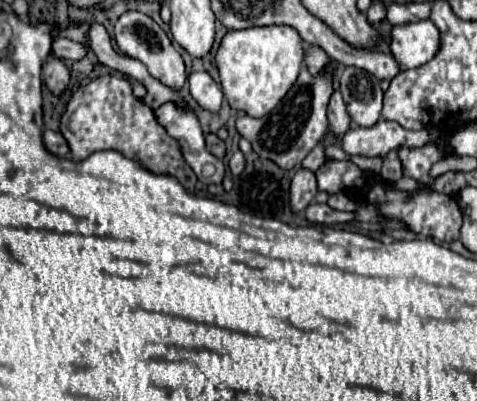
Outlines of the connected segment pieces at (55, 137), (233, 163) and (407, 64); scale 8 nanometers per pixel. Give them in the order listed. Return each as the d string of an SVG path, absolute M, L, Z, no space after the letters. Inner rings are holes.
M45 130L43 132L43 138L45 138L45 146L57 154L57 156L63 156L63 158L69 158L71 156L71 150L69 150L69 144L67 140L59 134L59 132L51 132L51 130Z
M237 150L237 152L231 156L231 160L229 160L231 174L233 174L233 176L239 176L239 174L243 172L243 166L245 166L245 156L243 156L241 150Z
M431 20L393 26L389 50L401 70L423 66L439 50L439 30Z

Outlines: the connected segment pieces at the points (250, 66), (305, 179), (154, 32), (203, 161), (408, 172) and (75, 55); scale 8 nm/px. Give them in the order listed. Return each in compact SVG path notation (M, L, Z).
M261 26L229 30L215 54L219 82L233 110L243 110L253 118L271 112L295 84L303 60L303 40L291 26Z
M299 168L291 180L291 208L293 212L305 210L317 194L315 174L307 168Z
M127 10L125 14L121 14L119 20L115 22L115 40L117 40L119 50L123 54L127 54L129 58L143 62L153 78L157 78L159 82L163 82L169 88L181 88L183 86L183 82L187 78L183 58L173 48L169 36L161 30L161 26L155 20L151 20L147 14L137 12L137 10Z
M165 102L155 110L157 122L165 126L169 136L173 136L187 160L187 164L197 174L199 182L203 184L221 184L225 166L219 158L215 158L205 148L205 136L201 130L201 124L191 110L191 106L179 108L175 102Z
M437 144L421 146L421 148L401 146L401 150L397 150L397 156L403 164L403 176L413 178L419 184L433 184L435 178L429 174L429 170L435 162L445 158L443 150Z
M55 38L53 40L53 46L51 46L51 56L57 56L57 58L71 58L71 60L79 60L85 56L85 46L83 44L77 44L69 38Z

